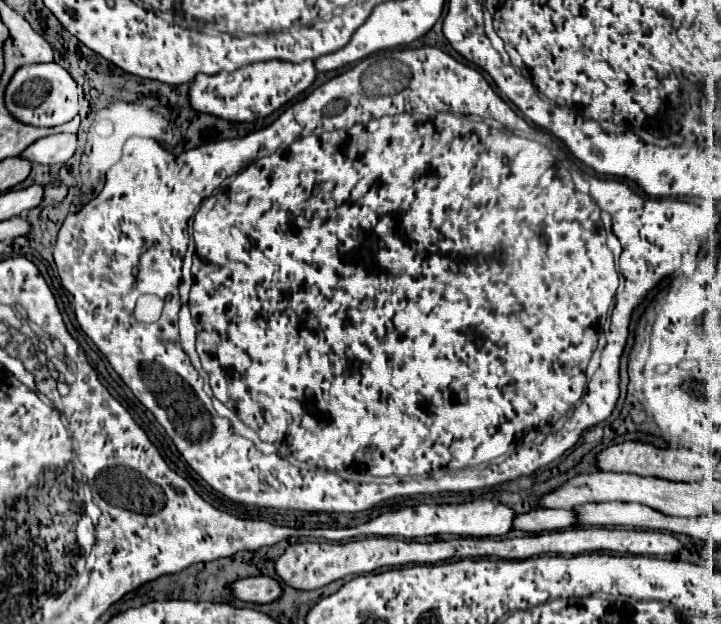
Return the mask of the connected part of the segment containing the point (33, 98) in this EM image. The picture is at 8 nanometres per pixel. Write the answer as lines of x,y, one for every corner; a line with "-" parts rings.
44,63
44,65
28,65
16,71
12,83
6,91
8,111
16,115
22,123
36,125
36,127
54,127
68,123
78,115
78,85
72,75
60,67
58,63

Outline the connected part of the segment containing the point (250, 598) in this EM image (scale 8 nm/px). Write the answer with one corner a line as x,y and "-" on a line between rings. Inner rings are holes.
246,577
230,585
232,597
246,603
272,603
280,597
280,585
270,577

